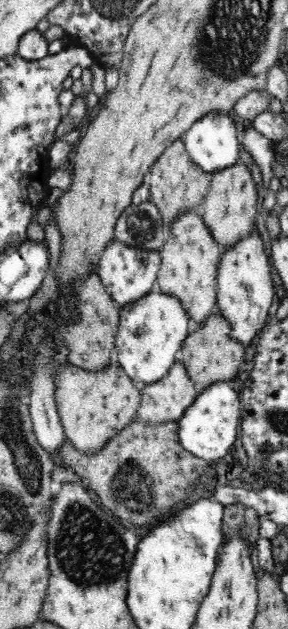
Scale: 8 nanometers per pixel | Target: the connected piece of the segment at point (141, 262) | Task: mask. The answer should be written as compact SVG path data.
M114 238L108 246L104 247L104 252L100 254L97 274L105 289L112 295L112 299L121 307L132 304L133 300L144 296L148 291L156 288L158 270L161 259L157 251L148 250L144 253L138 248L127 246Z

